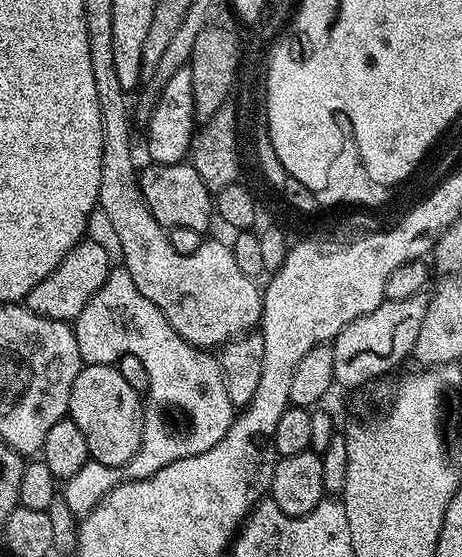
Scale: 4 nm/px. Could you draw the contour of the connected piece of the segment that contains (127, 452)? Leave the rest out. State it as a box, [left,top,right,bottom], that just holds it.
[68,364,143,469]

